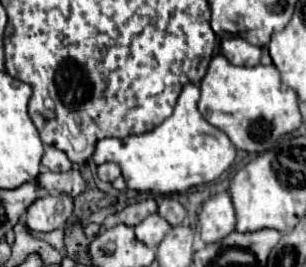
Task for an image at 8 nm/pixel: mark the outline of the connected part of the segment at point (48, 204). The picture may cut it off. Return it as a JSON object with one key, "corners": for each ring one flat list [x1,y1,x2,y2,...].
{"corners":[[40,197,26,211,26,227,34,233,48,233,64,227,66,219,72,215,72,197]]}

